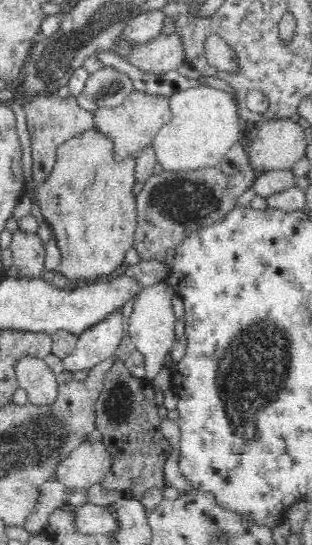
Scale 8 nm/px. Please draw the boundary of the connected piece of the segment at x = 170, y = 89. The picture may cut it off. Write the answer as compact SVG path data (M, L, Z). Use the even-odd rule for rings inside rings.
M109 49L98 50L95 55L105 67L114 67L128 75L136 91L145 91L148 94L162 94L162 96L171 97L179 91L202 85L199 79L182 76L177 70L160 73L143 71L131 62L118 58Z

